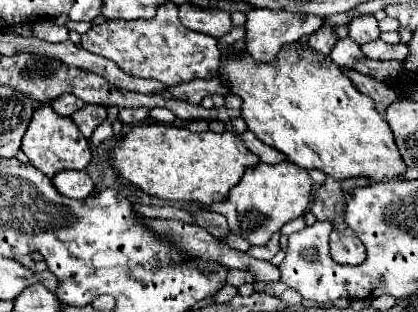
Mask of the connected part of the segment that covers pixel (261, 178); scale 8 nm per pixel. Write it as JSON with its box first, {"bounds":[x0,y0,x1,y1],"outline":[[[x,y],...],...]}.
{"bounds":[202,161,312,245],"outline":[[[282,161],[276,165],[258,163],[256,167],[244,171],[240,183],[230,189],[224,201],[202,205],[202,209],[224,215],[230,231],[234,235],[248,239],[250,245],[264,245],[268,243],[272,233],[280,231],[284,223],[300,217],[306,211],[310,203],[310,193],[312,193],[312,179],[308,171],[296,169],[296,165],[292,165],[290,161]]]}

